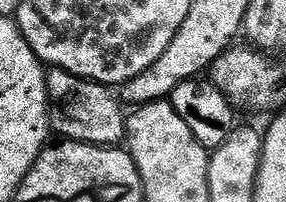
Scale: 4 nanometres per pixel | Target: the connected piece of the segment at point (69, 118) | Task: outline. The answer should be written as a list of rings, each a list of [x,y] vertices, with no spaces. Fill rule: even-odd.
[[[53,67],[46,69],[46,100],[48,102],[49,112],[52,114],[50,118],[50,127],[51,130],[55,134],[59,133],[59,138],[68,140],[68,141],[83,141],[85,145],[104,145],[107,147],[118,147],[123,144],[124,138],[126,136],[126,118],[127,114],[125,112],[122,113],[122,109],[124,110],[123,104],[119,101],[117,96],[114,97],[109,88],[104,85],[97,85],[94,81],[85,81],[83,77],[77,77],[76,75],[72,75],[68,71],[64,71],[63,69],[56,69]]]

